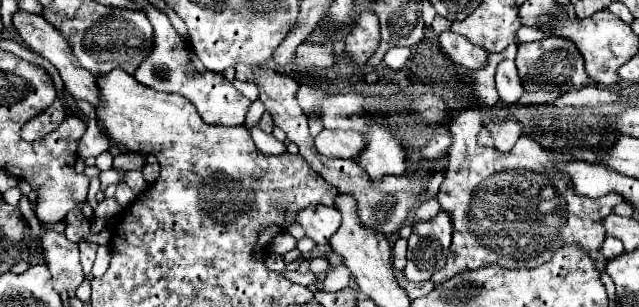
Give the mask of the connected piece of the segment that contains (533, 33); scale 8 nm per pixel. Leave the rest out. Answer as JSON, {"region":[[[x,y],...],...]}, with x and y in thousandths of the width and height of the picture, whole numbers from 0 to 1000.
{"region":[[[817,85],[814,94],[811,94],[811,101],[808,101],[808,134],[811,134],[811,140],[840,134],[861,117],[864,114],[854,114],[854,107],[848,107],[848,98],[833,94],[833,88]]]}

